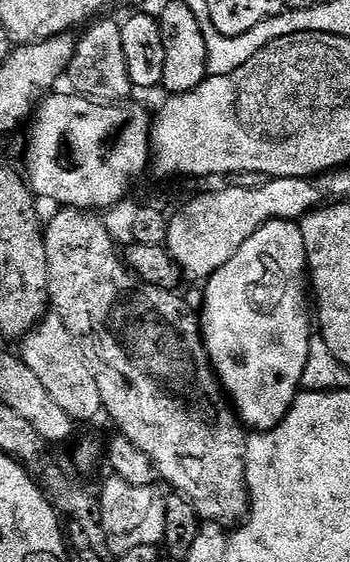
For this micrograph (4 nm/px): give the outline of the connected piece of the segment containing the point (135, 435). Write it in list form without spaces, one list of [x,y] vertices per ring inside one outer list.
[[[63,207],[58,210],[59,214],[45,225],[43,238],[45,239],[45,259],[47,260],[47,296],[50,308],[54,316],[69,327],[69,335],[73,335],[76,345],[83,353],[83,358],[87,361],[89,371],[93,375],[93,383],[97,383],[97,391],[101,391],[101,403],[103,413],[111,416],[111,421],[116,425],[118,432],[122,436],[128,437],[155,465],[155,472],[160,478],[163,477],[172,485],[174,492],[190,503],[195,514],[204,522],[212,525],[222,525],[224,527],[235,527],[246,518],[249,512],[249,494],[247,491],[247,472],[245,471],[245,429],[240,423],[236,414],[232,412],[226,404],[219,405],[221,393],[220,386],[211,362],[207,360],[207,349],[203,346],[203,335],[201,332],[201,321],[187,310],[187,305],[178,296],[178,292],[170,289],[158,289],[149,283],[145,283],[141,278],[135,276],[127,267],[127,262],[122,256],[115,254],[115,241],[111,238],[111,233],[98,221],[94,212],[86,209],[72,209]]]

